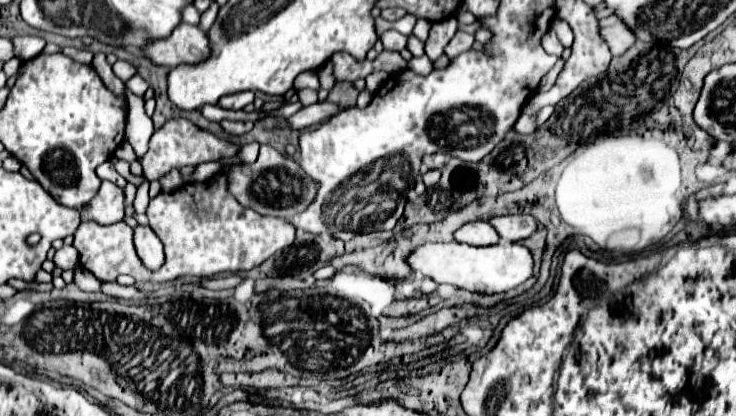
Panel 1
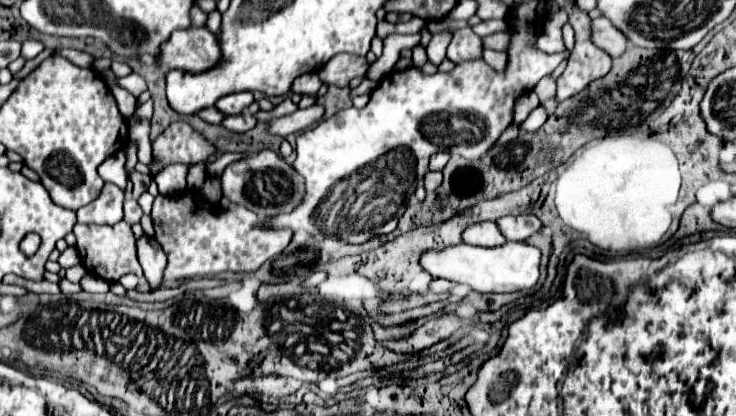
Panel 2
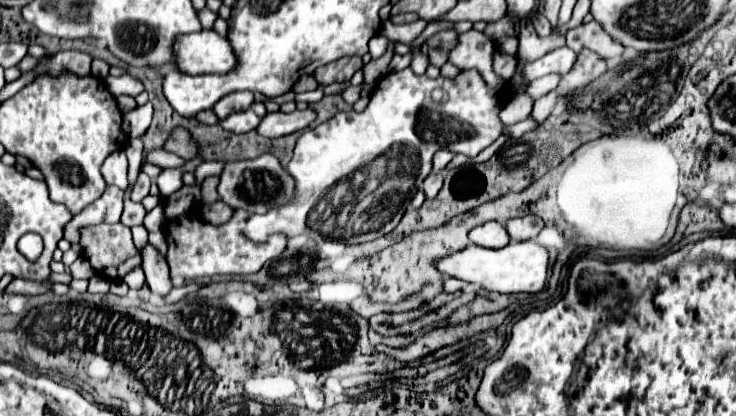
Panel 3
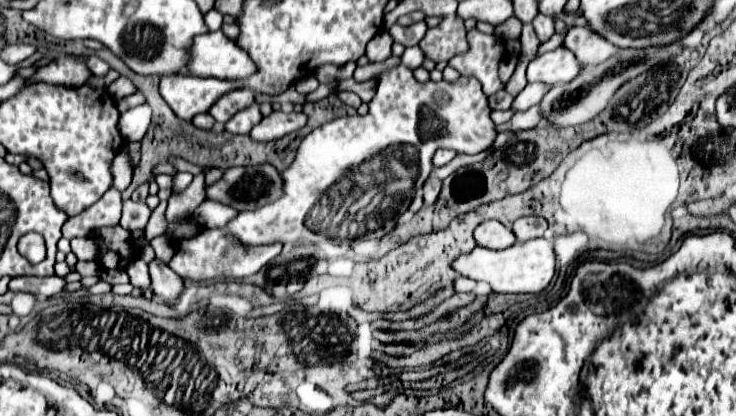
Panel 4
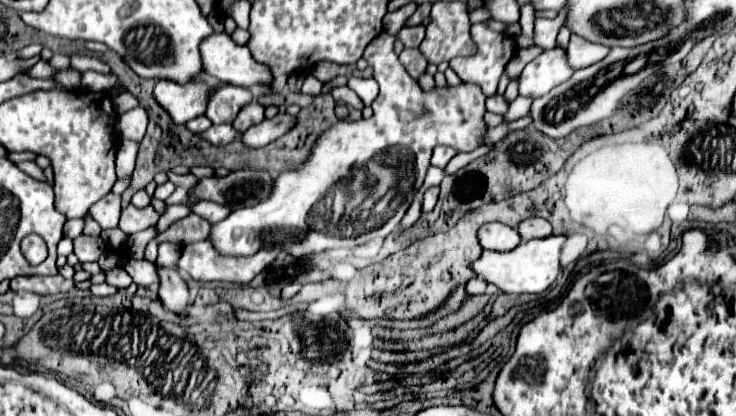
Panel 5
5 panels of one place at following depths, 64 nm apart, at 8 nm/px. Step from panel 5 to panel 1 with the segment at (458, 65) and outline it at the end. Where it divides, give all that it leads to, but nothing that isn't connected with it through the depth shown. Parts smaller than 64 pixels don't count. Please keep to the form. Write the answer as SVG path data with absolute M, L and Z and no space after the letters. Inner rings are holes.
M456 32L454 38L448 42L448 46L444 48L444 54L448 58L456 58L460 52L466 52L470 50L474 44L474 36L472 34L466 34L466 32Z

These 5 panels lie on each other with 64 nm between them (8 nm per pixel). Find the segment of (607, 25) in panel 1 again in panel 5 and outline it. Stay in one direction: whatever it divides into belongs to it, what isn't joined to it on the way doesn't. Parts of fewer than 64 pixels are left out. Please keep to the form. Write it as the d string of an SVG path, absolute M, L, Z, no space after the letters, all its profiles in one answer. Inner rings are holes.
M572 34L566 52L570 54L570 60L568 62L576 70L578 64L596 64L598 60L602 60L610 52L610 48L606 48L602 44L588 42L586 38L582 38L578 34Z

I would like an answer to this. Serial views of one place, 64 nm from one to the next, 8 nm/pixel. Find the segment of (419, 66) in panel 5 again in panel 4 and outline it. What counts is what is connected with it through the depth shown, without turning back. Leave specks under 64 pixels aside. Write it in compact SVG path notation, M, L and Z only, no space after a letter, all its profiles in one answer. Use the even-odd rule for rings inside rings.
M412 46L412 48L406 48L406 52L402 54L402 64L408 66L410 70L422 66L422 60L424 60L424 54L418 46Z

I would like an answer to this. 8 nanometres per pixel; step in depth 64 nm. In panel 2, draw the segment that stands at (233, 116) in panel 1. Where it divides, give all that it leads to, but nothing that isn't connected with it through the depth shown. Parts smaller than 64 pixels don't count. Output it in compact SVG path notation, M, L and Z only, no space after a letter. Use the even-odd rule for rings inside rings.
M214 106L200 110L198 116L200 116L202 120L206 120L206 122L212 122L212 124L220 124L220 122L224 120L224 114L222 114L218 108L214 108Z

